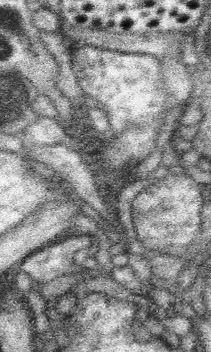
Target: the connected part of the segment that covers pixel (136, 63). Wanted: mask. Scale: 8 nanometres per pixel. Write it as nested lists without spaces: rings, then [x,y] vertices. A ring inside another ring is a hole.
[[[72,46],[72,68],[78,84],[90,103],[104,106],[108,112],[112,130],[122,130],[130,122],[152,120],[166,106],[167,94],[161,81],[160,59],[152,55],[128,54],[102,50],[93,46]]]

